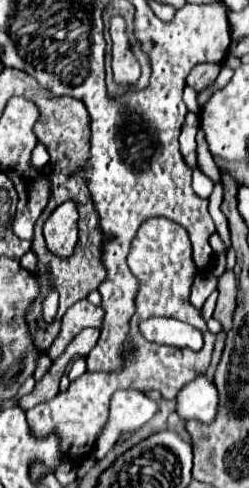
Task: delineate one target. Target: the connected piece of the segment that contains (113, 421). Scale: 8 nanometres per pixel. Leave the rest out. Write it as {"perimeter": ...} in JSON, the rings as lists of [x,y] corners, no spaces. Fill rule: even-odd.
{"perimeter":[[[117,390],[111,398],[111,404],[109,404],[109,418],[107,418],[107,424],[103,426],[103,432],[99,434],[99,442],[95,442],[95,448],[93,448],[93,456],[95,458],[103,458],[109,448],[129,430],[135,430],[139,428],[141,424],[145,424],[153,414],[157,412],[157,404],[153,400],[149,400],[147,396],[143,396],[139,390]]]}

